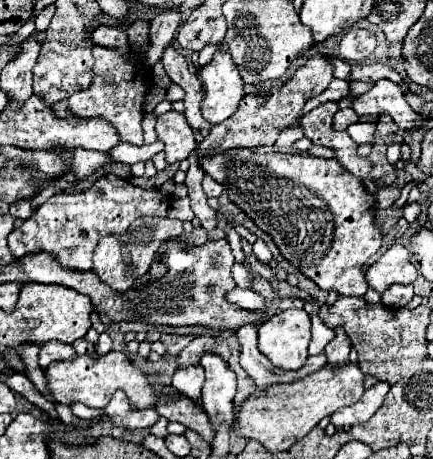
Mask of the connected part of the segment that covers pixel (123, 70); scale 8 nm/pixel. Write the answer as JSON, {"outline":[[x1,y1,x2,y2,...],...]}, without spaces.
{"outline":[[94,47,94,83,90,89,74,93,68,99,68,107,76,117,102,117,112,123,120,135,122,143,144,145,142,139,142,117,144,117,144,97,152,85,152,71,140,63,138,55,118,55,118,51,108,51,106,47]]}

